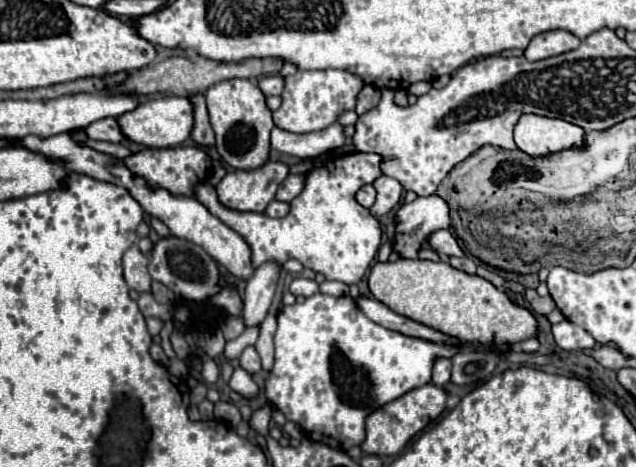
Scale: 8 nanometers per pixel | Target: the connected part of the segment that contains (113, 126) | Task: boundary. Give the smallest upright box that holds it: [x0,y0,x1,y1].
[85,118,125,142]

